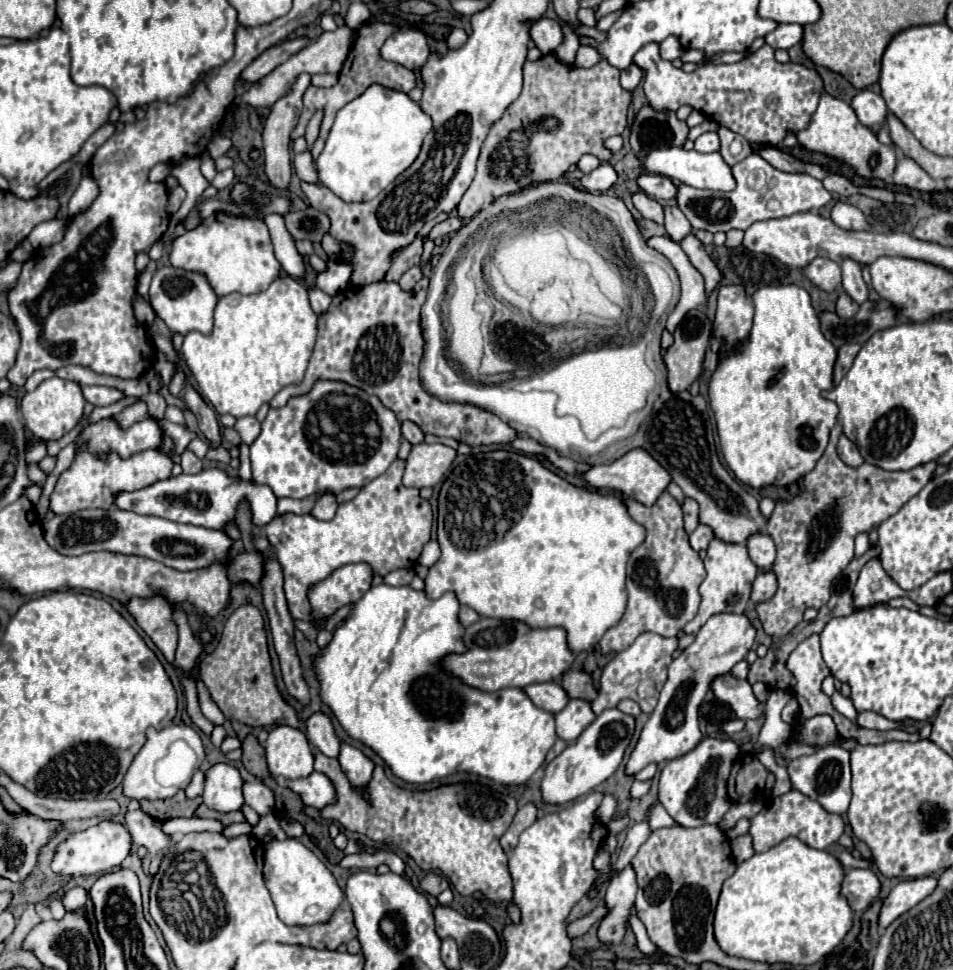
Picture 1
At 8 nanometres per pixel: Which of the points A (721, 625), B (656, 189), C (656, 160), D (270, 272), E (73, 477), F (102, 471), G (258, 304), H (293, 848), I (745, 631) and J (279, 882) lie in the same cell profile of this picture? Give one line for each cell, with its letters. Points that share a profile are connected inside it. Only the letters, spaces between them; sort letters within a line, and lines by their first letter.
A I
B
C
D
E F
G
H J

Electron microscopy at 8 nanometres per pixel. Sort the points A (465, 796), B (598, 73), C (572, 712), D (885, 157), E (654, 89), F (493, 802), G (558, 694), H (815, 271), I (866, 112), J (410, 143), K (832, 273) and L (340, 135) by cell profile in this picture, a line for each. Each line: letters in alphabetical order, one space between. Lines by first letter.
A F
B
C
D
E
G
H K
I
J L

